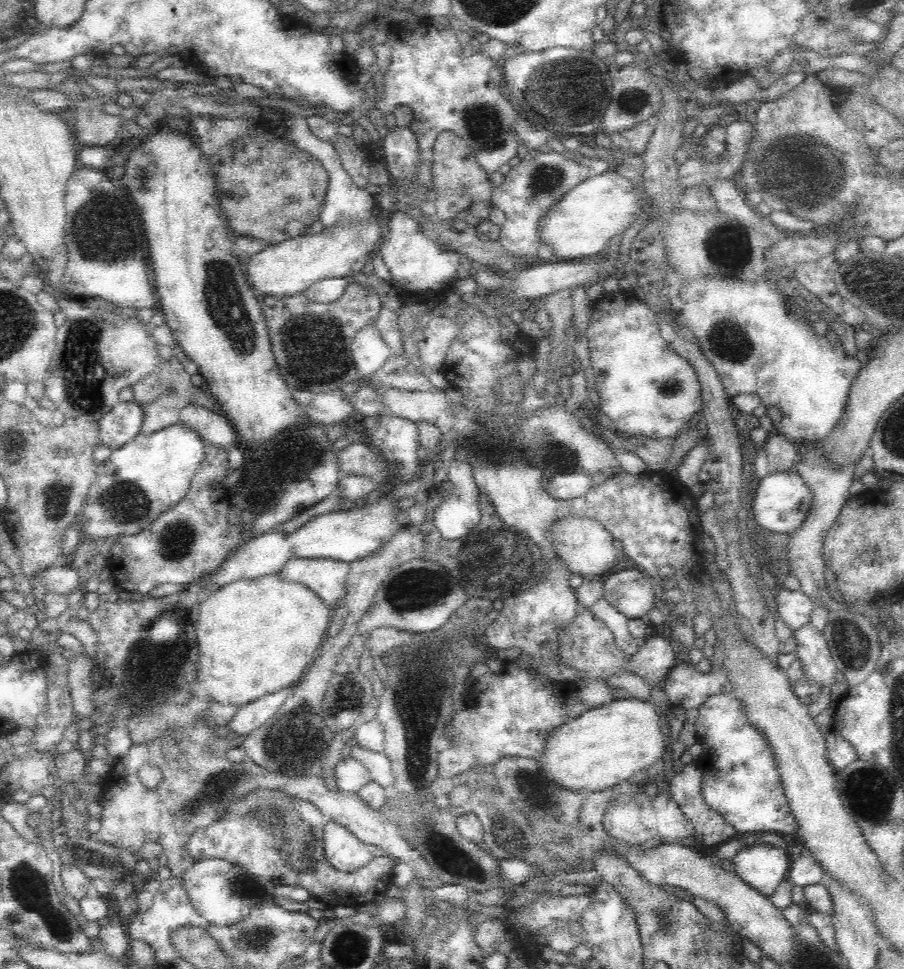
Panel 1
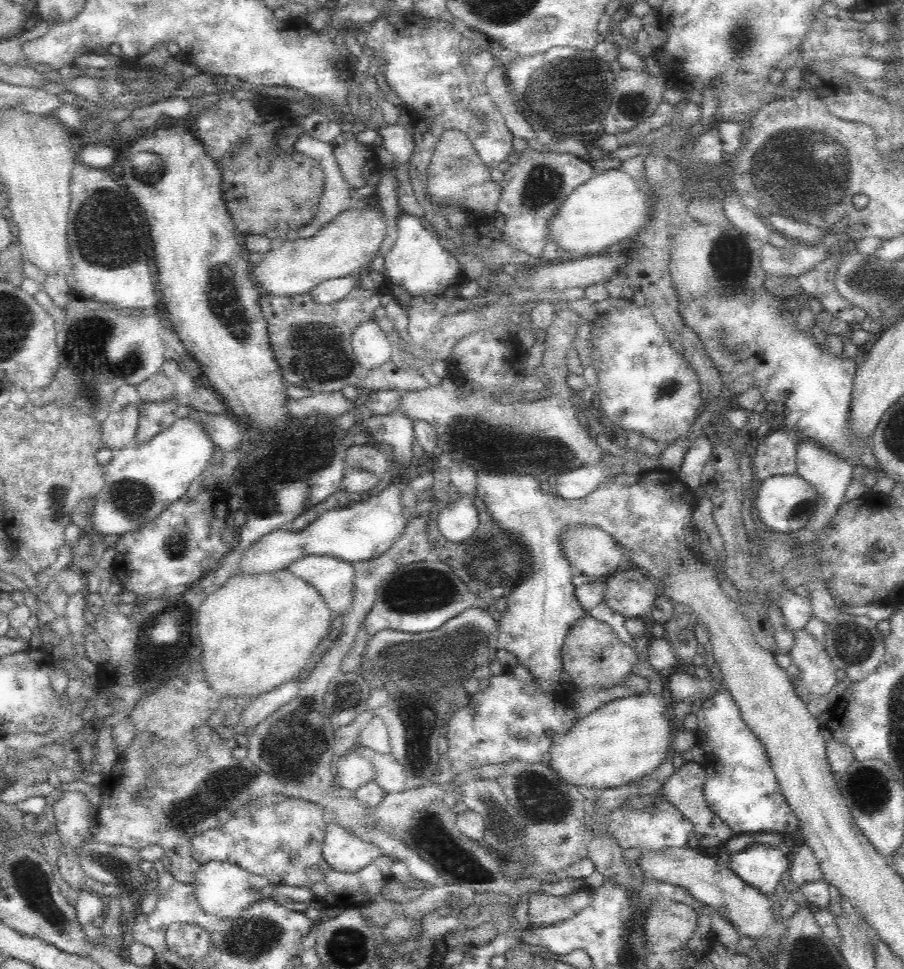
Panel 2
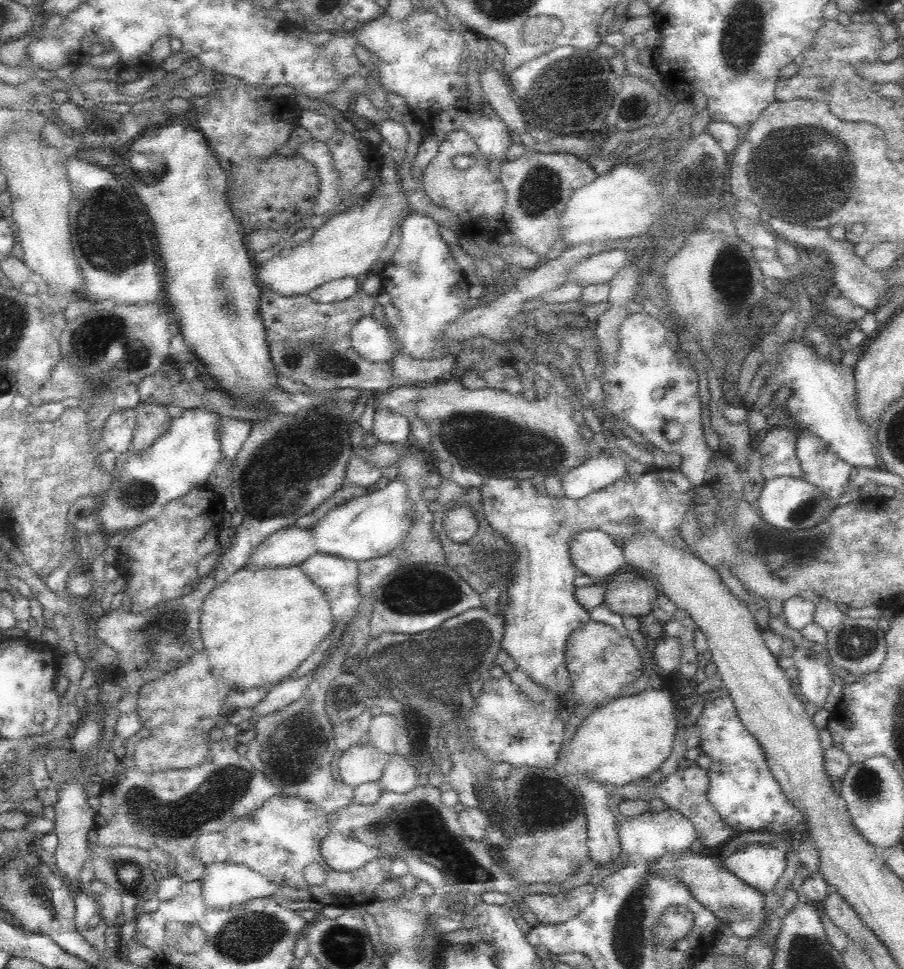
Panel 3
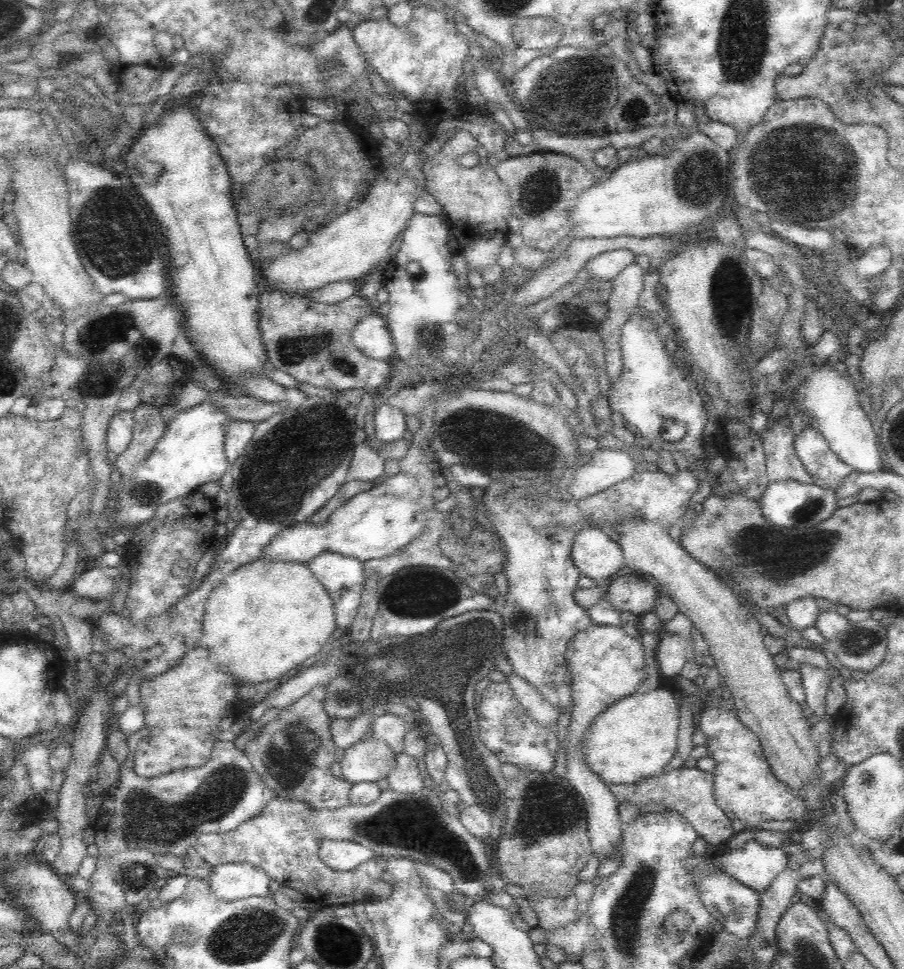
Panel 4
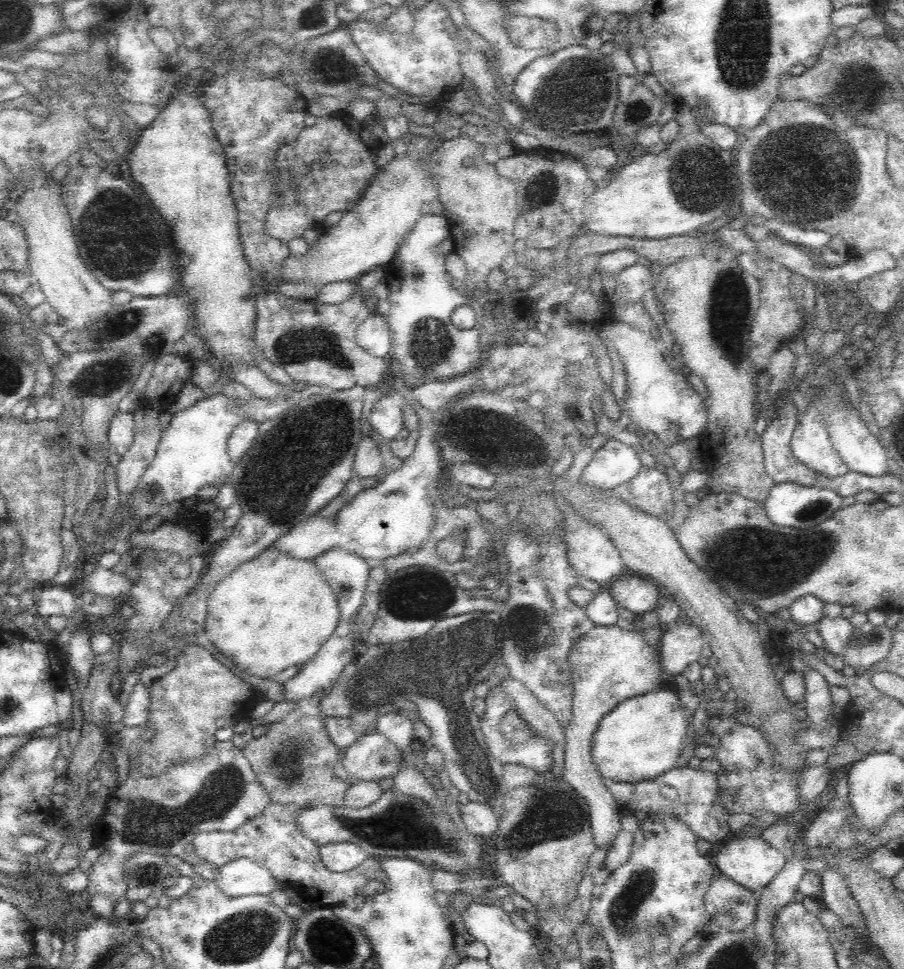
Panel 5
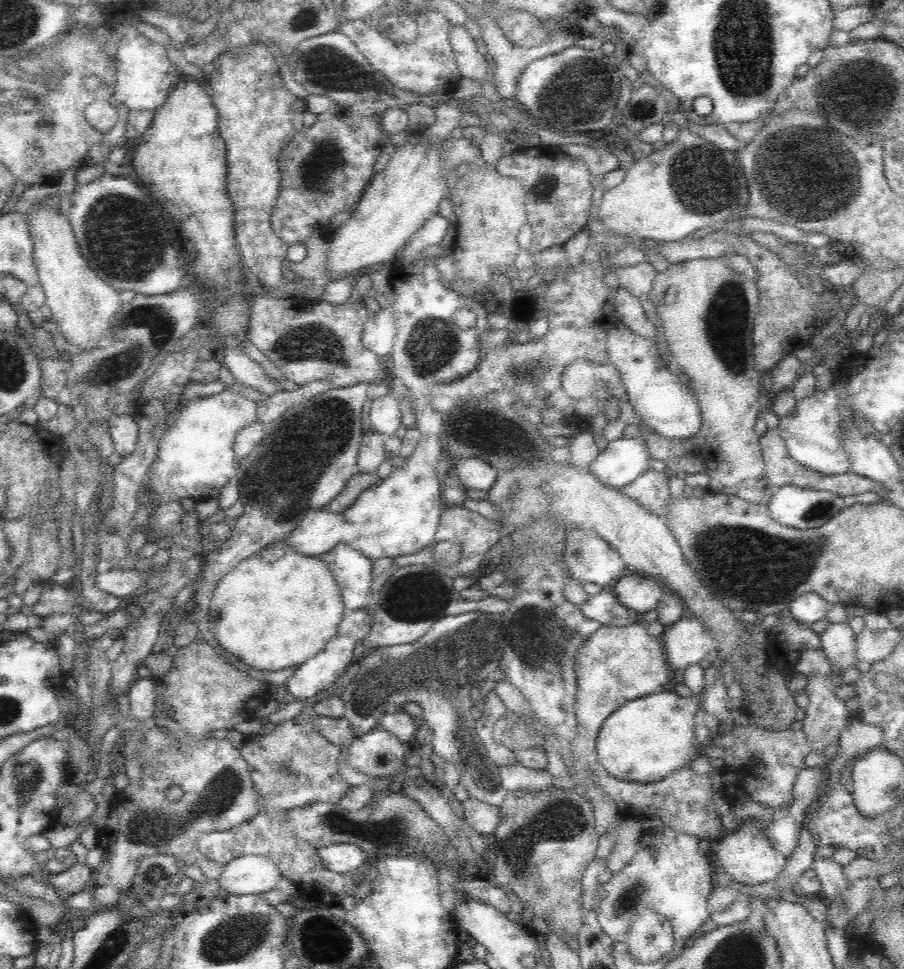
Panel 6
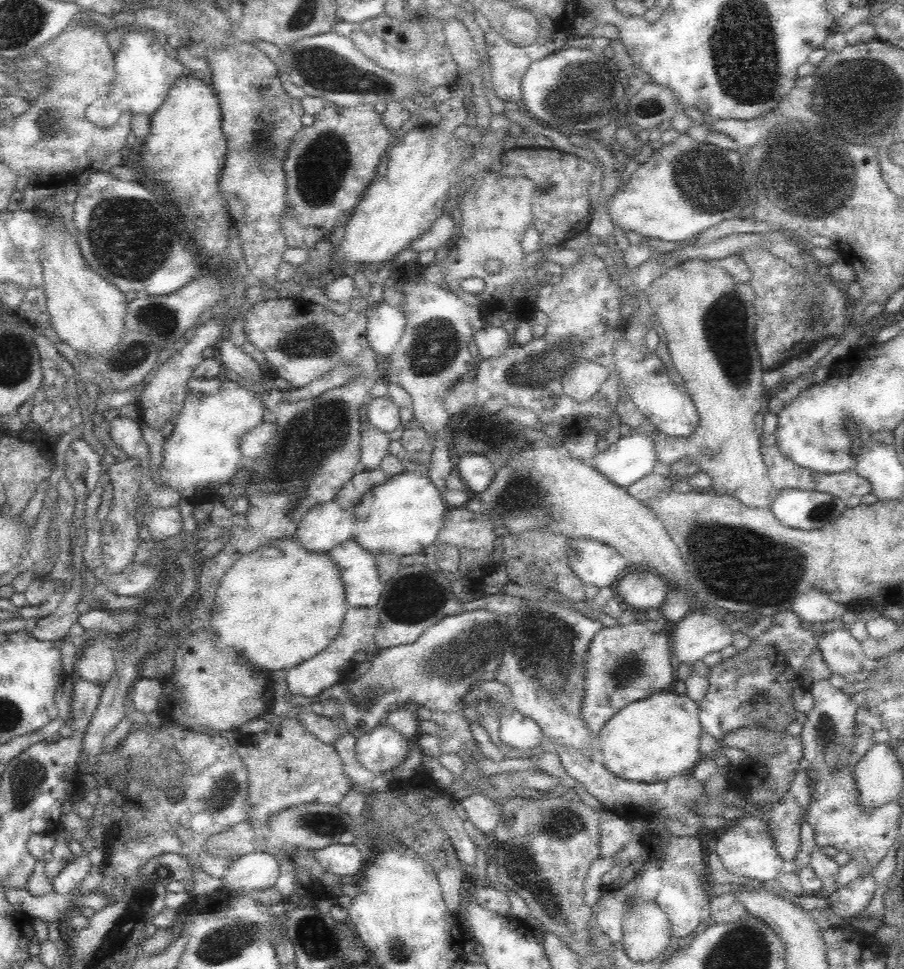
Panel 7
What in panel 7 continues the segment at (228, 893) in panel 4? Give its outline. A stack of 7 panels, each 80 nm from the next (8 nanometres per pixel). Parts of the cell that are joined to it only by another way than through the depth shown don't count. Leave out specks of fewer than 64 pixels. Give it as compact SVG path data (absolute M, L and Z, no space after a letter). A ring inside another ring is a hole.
M268 853L244 854L230 862L222 877L222 887L233 892L252 892L274 887L279 876L280 861Z

